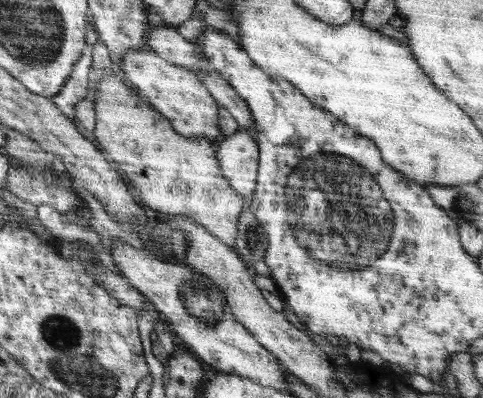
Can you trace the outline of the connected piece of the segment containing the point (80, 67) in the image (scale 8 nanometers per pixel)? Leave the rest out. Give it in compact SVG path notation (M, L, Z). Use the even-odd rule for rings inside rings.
M87 23L87 46L80 58L76 62L71 76L67 80L67 84L63 86L60 93L51 98L52 102L63 111L68 118L77 122L75 116L75 105L87 97L89 82L87 74L89 74L92 66L92 50L99 40L98 34L93 30L92 24Z

